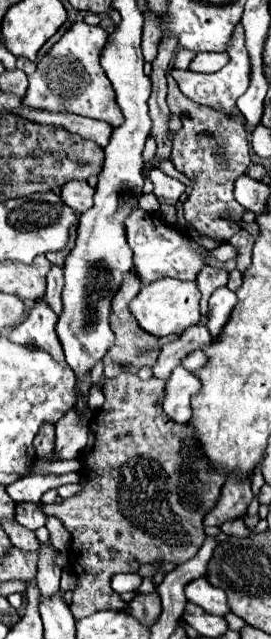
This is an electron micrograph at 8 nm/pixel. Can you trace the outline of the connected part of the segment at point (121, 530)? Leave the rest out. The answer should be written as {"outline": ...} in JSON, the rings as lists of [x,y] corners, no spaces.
{"outline":[[[126,373],[126,375],[118,375],[116,379],[108,379],[102,387],[104,391],[104,405],[100,411],[96,411],[96,415],[92,417],[90,421],[90,433],[88,433],[88,447],[84,449],[82,453],[82,477],[86,479],[86,483],[82,483],[82,493],[74,495],[74,497],[68,497],[64,499],[60,505],[44,505],[44,513],[52,513],[54,517],[60,519],[60,523],[68,529],[68,533],[72,535],[72,545],[70,545],[70,571],[78,575],[78,587],[74,589],[74,595],[72,595],[72,603],[70,603],[70,611],[74,615],[74,619],[82,619],[82,617],[88,617],[88,615],[94,615],[96,611],[120,611],[120,609],[128,609],[128,605],[122,601],[120,595],[110,587],[110,577],[114,573],[136,573],[138,571],[138,565],[144,565],[144,563],[150,563],[154,559],[162,559],[166,563],[186,563],[188,559],[192,559],[198,549],[202,547],[202,541],[204,541],[204,515],[210,513],[216,503],[218,503],[218,497],[220,497],[220,489],[226,481],[226,471],[222,469],[214,469],[210,465],[210,461],[206,459],[206,455],[202,453],[202,447],[200,447],[200,441],[198,441],[198,435],[196,435],[196,429],[190,425],[190,423],[176,423],[172,421],[164,409],[162,409],[162,401],[166,397],[166,381],[160,381],[156,377],[148,379],[148,381],[142,381],[138,375],[134,373]]]}

